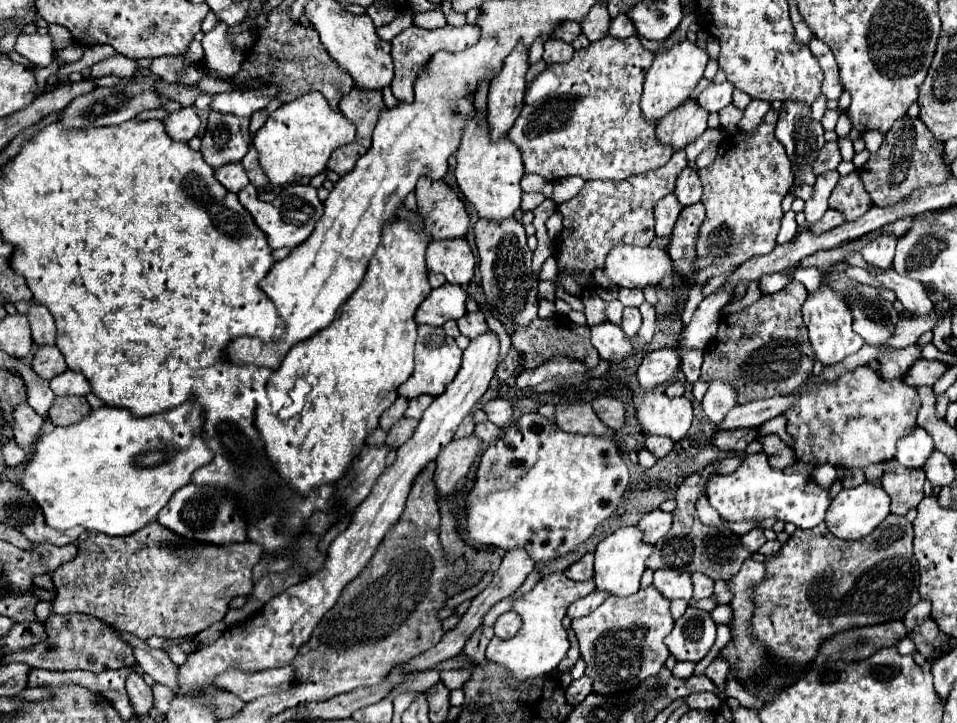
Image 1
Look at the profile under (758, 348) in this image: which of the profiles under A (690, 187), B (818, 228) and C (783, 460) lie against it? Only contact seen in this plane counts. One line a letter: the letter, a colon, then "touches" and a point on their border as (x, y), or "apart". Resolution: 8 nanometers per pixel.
A: apart
B: apart
C: apart

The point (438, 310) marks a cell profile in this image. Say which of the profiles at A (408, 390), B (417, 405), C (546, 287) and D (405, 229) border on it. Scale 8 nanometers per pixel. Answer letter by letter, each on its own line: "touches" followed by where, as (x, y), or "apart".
A: touches (429, 324)
B: apart
C: apart
D: touches (420, 304)

